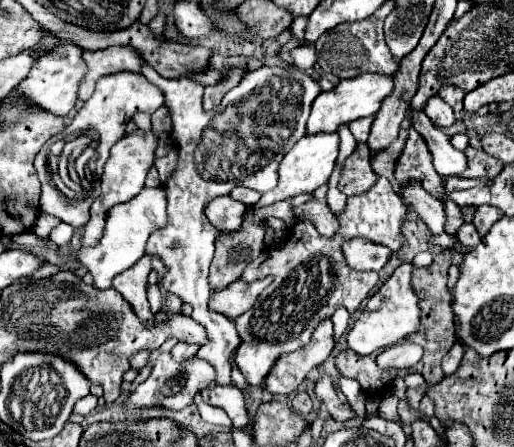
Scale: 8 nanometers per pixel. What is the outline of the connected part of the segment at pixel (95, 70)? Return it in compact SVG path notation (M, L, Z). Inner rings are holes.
M106 48L98 52L84 52L82 60L88 66L78 88L78 100L82 102L88 100L94 92L98 78L116 72L140 72L142 68L142 62L138 60L138 56L134 56L134 52L130 52L130 48Z

